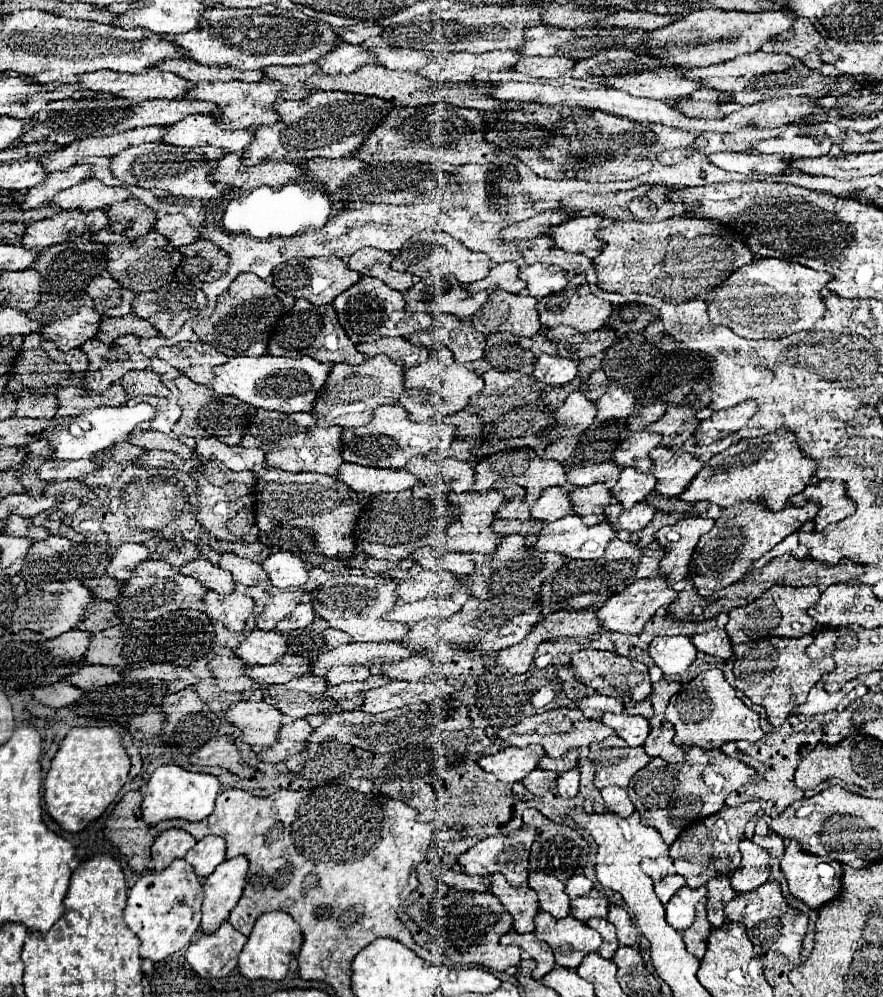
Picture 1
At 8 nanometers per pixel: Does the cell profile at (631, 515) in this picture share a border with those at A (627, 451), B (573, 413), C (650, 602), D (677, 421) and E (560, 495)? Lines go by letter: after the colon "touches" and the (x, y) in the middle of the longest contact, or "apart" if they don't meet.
A: apart
B: apart
C: apart
D: apart
E: apart

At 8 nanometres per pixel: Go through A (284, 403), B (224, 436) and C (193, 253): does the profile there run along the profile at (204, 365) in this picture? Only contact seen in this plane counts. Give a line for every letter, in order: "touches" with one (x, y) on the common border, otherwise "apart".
A: touches (216, 367)
B: touches (194, 381)
C: apart

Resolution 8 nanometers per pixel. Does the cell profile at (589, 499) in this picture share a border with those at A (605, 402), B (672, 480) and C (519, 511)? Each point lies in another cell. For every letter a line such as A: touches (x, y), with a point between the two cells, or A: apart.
A: apart
B: apart
C: apart

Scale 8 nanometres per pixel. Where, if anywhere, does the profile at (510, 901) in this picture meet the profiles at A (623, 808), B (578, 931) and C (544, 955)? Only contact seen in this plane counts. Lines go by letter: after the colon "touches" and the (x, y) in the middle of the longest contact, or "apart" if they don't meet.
A: apart
B: touches (533, 921)
C: touches (521, 933)

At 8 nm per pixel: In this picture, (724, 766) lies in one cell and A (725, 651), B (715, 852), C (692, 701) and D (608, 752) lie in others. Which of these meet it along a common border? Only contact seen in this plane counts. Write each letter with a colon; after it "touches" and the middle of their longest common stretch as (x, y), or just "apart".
A: apart
B: touches (697, 821)
C: touches (702, 747)
D: touches (637, 771)

